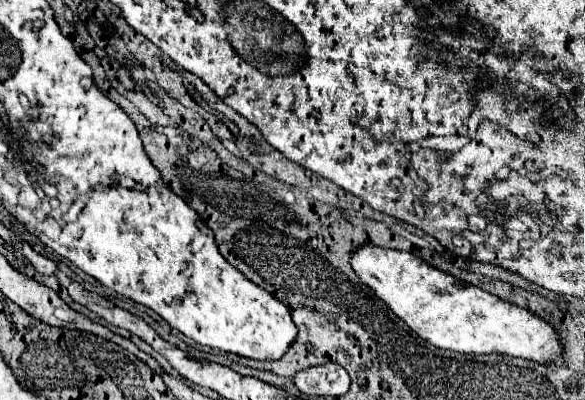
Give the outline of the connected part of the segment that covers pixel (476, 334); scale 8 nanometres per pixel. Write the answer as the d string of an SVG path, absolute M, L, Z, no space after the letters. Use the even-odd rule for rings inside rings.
M362 246L352 254L352 268L400 320L404 320L420 338L438 348L462 354L498 352L540 364L564 358L560 336L544 318L432 268L410 252Z

